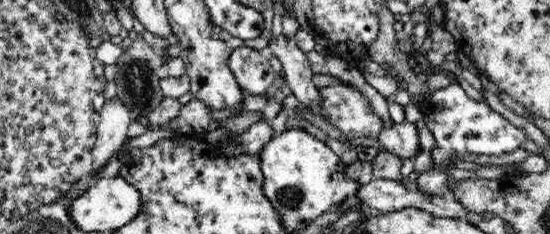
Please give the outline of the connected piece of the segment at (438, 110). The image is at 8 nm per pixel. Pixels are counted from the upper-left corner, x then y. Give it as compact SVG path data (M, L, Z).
M449 85L445 89L431 92L424 102L426 110L423 113L425 127L435 138L435 147L431 151L431 157L435 162L433 169L418 175L416 182L421 193L431 197L452 196L457 189L459 180L455 180L449 170L455 168L456 158L470 153L471 155L499 156L521 149L523 141L527 139L527 133L521 127L511 125L501 113L493 111L483 101L476 101L467 96L461 85Z

